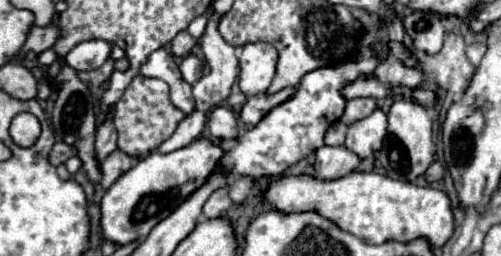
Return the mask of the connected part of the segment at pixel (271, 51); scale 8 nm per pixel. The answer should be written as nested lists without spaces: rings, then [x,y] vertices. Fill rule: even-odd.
[[[249,42],[239,54],[239,86],[243,94],[263,94],[273,82],[277,50],[269,42]]]

